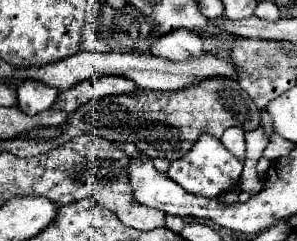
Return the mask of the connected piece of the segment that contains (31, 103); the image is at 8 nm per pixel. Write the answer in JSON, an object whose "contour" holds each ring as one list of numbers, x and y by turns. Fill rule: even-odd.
{"contour":[[22,82,18,86,18,106,26,110,26,114,38,114,52,106,58,90,54,86,46,86,44,82]]}

